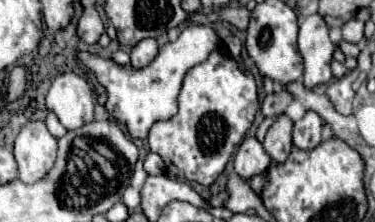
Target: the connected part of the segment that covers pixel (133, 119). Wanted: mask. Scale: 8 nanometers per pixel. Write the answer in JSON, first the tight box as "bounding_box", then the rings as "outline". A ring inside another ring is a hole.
{"bounding_box":[79,25,229,139],"outline":[[[189,25],[181,31],[177,41],[165,43],[159,49],[159,55],[143,69],[121,67],[111,59],[101,59],[91,53],[79,53],[79,59],[97,75],[99,83],[107,89],[107,103],[105,109],[109,115],[123,123],[133,139],[147,139],[147,133],[155,121],[167,121],[177,113],[177,95],[183,83],[185,73],[203,63],[211,51],[219,51],[223,57],[229,57],[223,49],[219,35],[207,25]]]}

